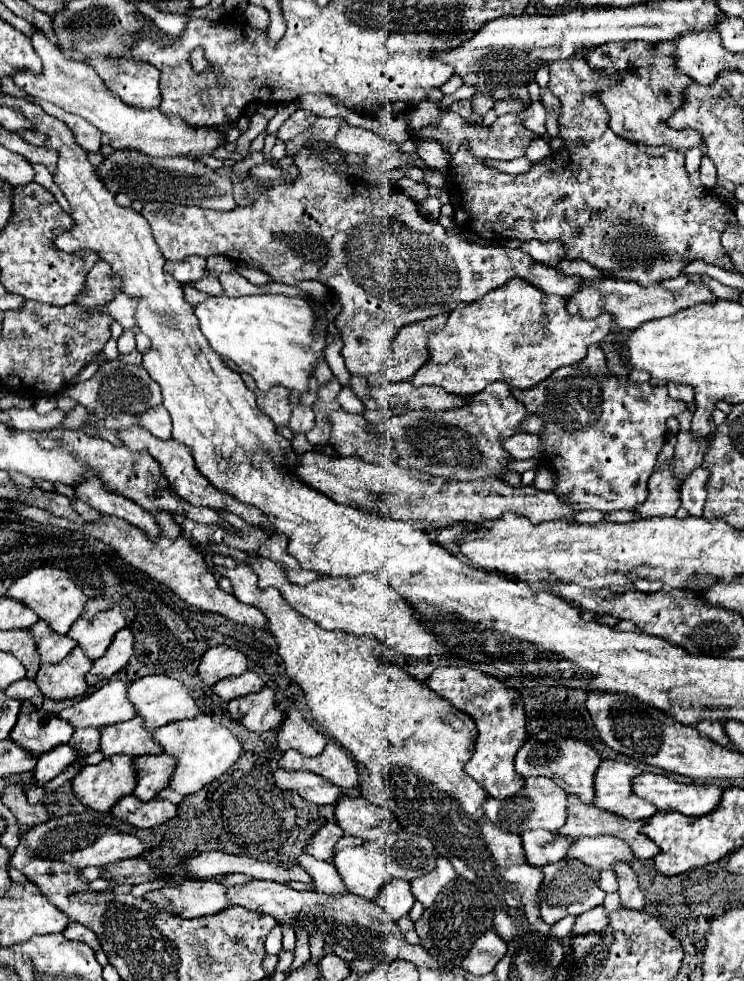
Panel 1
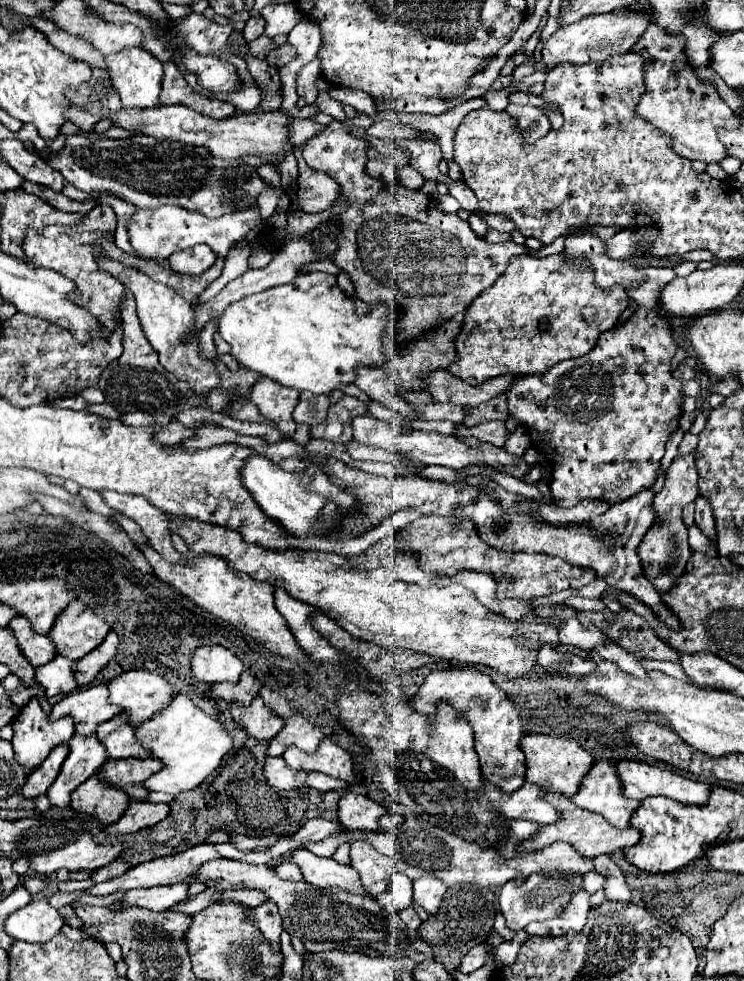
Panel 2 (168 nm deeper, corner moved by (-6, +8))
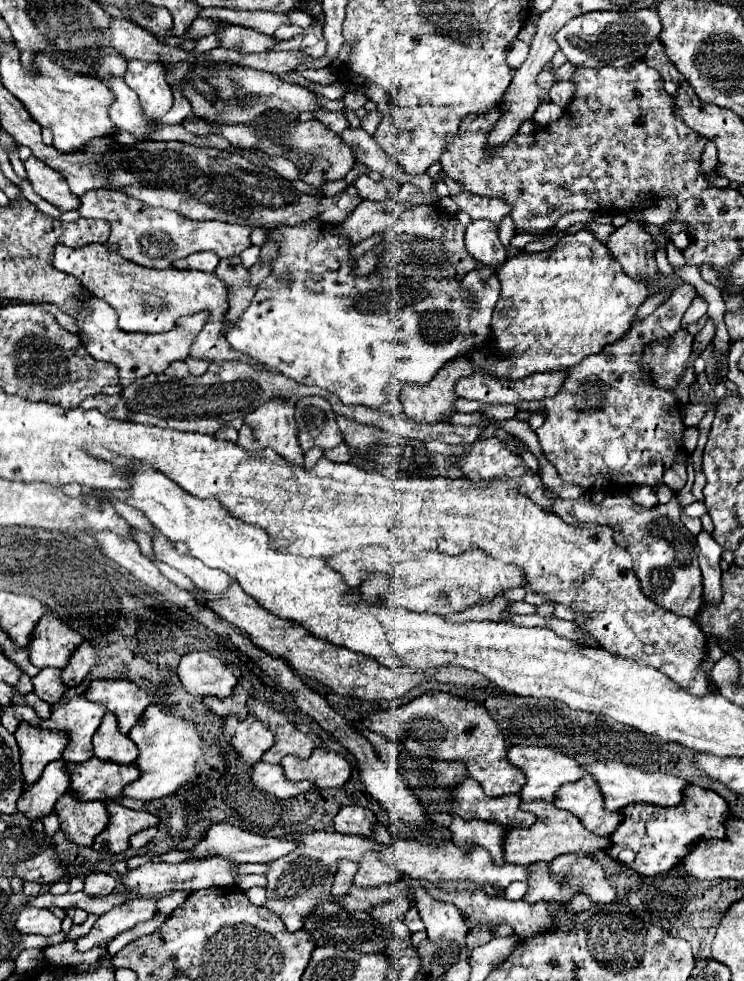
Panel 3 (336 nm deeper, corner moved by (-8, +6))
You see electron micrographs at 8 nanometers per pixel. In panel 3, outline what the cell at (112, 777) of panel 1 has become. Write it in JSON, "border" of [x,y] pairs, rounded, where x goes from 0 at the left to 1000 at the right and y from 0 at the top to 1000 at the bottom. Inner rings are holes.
{"border":[[[89,807],[75,818],[81,844],[91,856],[108,862],[124,862],[126,854],[145,842],[145,826],[140,818],[113,818],[99,807]]]}

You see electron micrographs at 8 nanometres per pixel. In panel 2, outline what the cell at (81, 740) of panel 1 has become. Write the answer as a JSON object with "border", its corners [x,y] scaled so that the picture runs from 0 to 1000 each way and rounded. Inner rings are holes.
{"border":[[[102,748],[94,754],[94,771],[86,777],[81,791],[62,807],[67,820],[75,824],[91,824],[97,805],[105,803],[110,797],[116,797],[116,793],[129,789],[129,785],[142,775],[145,775],[142,765],[129,750],[110,752]]]}

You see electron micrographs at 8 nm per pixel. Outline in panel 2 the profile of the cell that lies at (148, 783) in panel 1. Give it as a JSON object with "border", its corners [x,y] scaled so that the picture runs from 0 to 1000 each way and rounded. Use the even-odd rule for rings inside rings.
{"border":[[[210,773],[142,775],[142,779],[134,781],[132,791],[151,801],[164,801],[164,805],[169,805],[177,815],[194,815],[199,807],[191,803],[191,799],[215,783],[218,777],[212,777]]]}

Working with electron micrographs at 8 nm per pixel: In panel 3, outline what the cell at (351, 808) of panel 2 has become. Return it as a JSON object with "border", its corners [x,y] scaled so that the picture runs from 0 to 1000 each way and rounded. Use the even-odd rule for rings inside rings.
{"border":[[[460,822],[449,834],[449,844],[452,848],[460,848],[460,850],[503,852],[505,842],[508,842],[505,830],[487,822]]]}

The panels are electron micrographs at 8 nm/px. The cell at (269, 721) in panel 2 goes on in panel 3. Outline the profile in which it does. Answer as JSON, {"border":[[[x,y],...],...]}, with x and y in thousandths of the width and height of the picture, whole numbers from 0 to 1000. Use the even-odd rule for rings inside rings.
{"border":[[[333,728],[328,734],[306,730],[301,736],[301,750],[333,779],[347,777],[352,769],[363,765],[371,756],[366,744],[339,728]]]}

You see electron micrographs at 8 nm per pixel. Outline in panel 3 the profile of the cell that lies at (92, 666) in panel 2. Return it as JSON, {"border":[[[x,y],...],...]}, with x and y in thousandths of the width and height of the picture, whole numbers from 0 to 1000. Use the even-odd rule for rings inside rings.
{"border":[[[113,654],[91,675],[89,683],[83,683],[83,693],[89,699],[105,699],[121,683],[129,679],[129,659],[124,654]]]}

